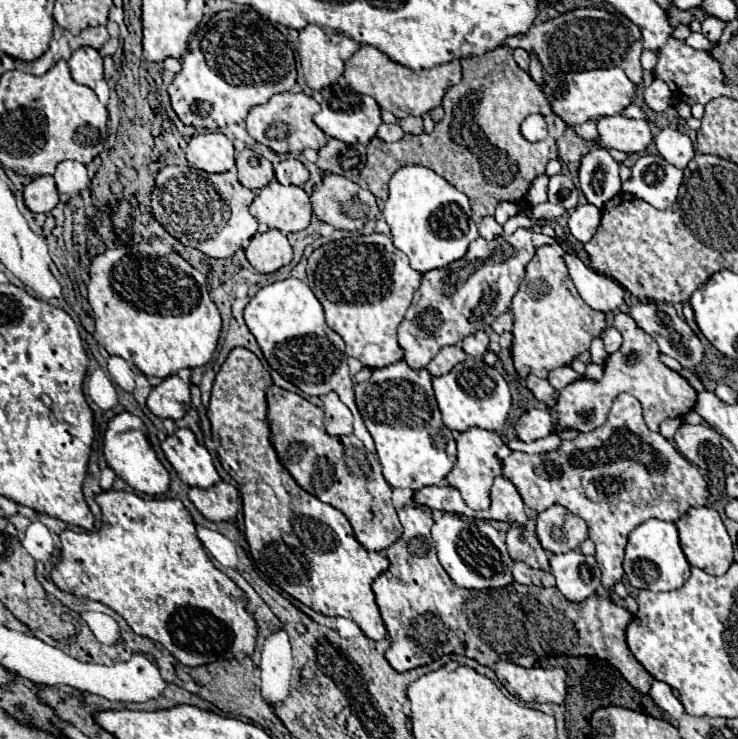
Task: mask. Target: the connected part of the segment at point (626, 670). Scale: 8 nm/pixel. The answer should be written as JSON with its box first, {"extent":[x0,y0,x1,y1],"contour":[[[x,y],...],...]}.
{"extent":[373,506,653,694],"contour":[[[405,506],[397,514],[403,524],[403,536],[387,548],[387,558],[391,566],[373,582],[377,606],[385,620],[387,632],[391,636],[391,648],[385,652],[385,658],[397,672],[405,672],[429,664],[431,660],[451,652],[473,658],[483,666],[491,666],[499,660],[507,660],[523,668],[531,668],[539,658],[545,656],[559,656],[559,654],[595,656],[619,668],[623,678],[637,692],[649,694],[653,678],[631,656],[625,644],[625,628],[633,618],[631,612],[617,606],[611,598],[599,594],[593,594],[583,602],[567,602],[567,598],[563,598],[563,594],[559,594],[555,586],[545,588],[545,586],[523,586],[519,582],[511,582],[503,588],[489,588],[489,590],[459,588],[439,564],[437,552],[433,548],[433,540],[431,540],[433,518],[419,506]]]}

